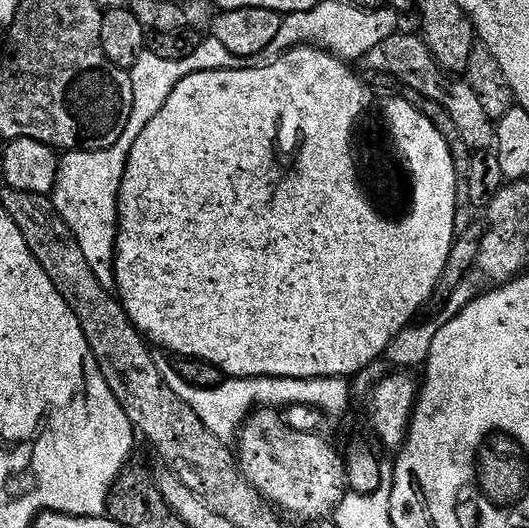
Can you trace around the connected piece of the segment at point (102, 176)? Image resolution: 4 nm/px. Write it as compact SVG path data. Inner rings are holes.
M213 36L203 37L192 56L184 60L160 60L160 56L145 52L128 71L130 77L136 80L136 93L132 116L122 140L106 150L71 150L61 155L52 201L56 212L68 224L72 236L76 236L80 252L84 252L100 284L107 288L114 286L114 256L118 248L118 193L124 180L130 146L138 139L148 120L152 120L152 116L164 108L168 96L172 96L180 80L201 70L240 70L243 66L244 59L228 52L228 48L224 48L224 44L220 44L220 40Z

